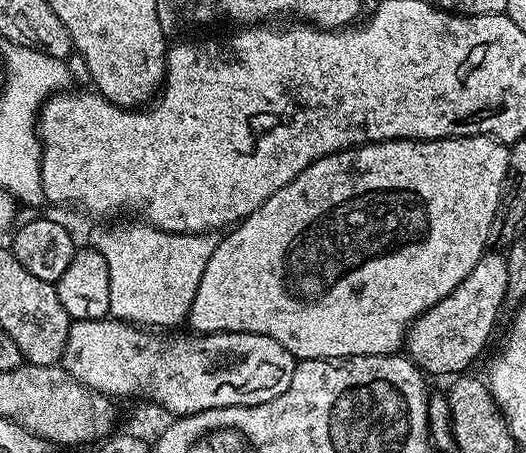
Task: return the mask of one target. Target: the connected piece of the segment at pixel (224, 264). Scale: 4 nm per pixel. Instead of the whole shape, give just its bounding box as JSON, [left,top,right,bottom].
[186,135,508,359]

